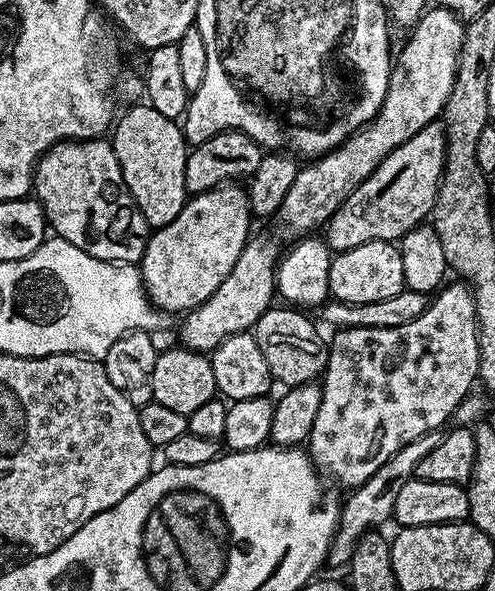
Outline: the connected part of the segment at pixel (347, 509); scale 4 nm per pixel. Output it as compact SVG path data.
M442 429L431 430L425 436L413 440L413 444L405 444L405 448L401 448L401 452L397 452L385 464L381 464L381 468L377 468L377 472L369 476L365 484L354 487L348 493L351 495L342 499L339 508L339 526L335 530L335 535L331 537L331 546L327 550L328 567L346 567L353 556L353 548L359 543L361 536L372 533L382 522L392 521L393 504L397 504L397 495L400 494L401 488L405 488L407 481L415 477L417 464L421 464L421 460L429 456L429 452L437 448L437 444L441 444L443 435Z

